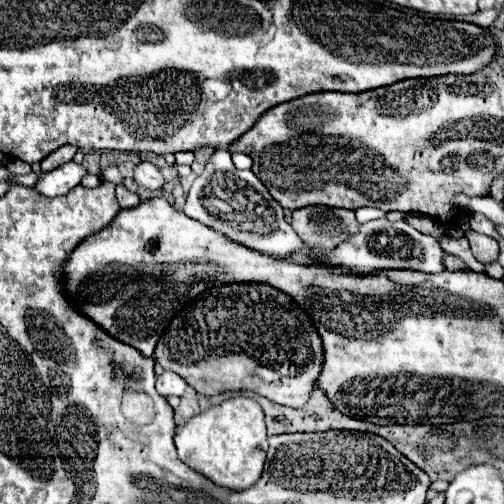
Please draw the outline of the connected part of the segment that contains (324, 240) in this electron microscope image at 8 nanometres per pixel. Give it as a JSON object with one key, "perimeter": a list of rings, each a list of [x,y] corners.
{"perimeter":[[[302,207],[292,211],[292,229],[310,247],[334,249],[358,233],[354,211],[332,207]]]}

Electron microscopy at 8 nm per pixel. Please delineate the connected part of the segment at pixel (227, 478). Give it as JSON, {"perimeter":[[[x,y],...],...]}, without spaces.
{"perimeter":[[[234,397],[192,417],[174,437],[178,457],[210,481],[230,489],[244,489],[262,477],[268,441],[260,405],[248,397]]]}

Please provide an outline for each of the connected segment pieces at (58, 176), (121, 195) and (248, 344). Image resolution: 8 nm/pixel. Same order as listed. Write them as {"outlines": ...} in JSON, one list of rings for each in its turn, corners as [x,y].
{"outlines":[[[[68,161],[50,173],[42,173],[36,183],[36,191],[44,193],[46,197],[66,195],[70,189],[74,189],[80,183],[84,175],[88,175],[88,169],[82,163]]],[[[124,185],[116,186],[116,198],[118,205],[120,205],[122,209],[132,209],[132,207],[136,207],[136,205],[140,203],[140,197],[138,197],[136,193],[130,193]]],[[[230,283],[208,289],[196,297],[194,303],[186,305],[186,309],[182,309],[172,319],[160,337],[154,357],[164,369],[178,373],[200,395],[212,397],[224,391],[254,391],[274,403],[300,407],[304,401],[308,401],[318,379],[322,365],[322,345],[308,315],[298,309],[288,295],[268,289],[266,285]]]]}

